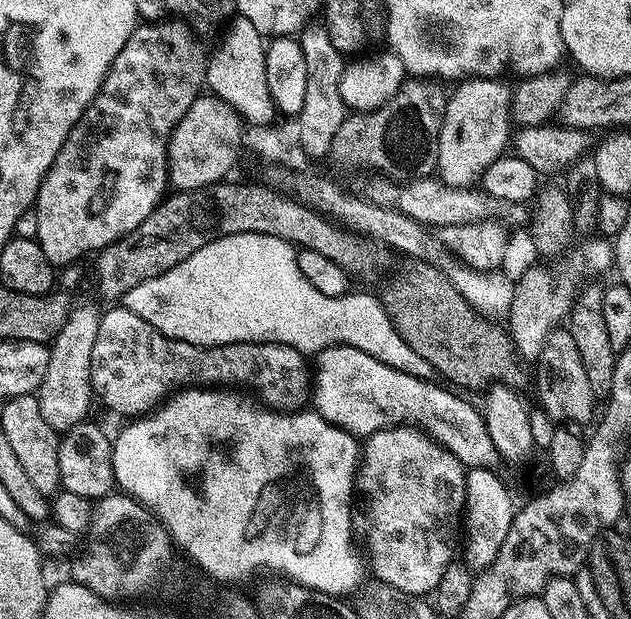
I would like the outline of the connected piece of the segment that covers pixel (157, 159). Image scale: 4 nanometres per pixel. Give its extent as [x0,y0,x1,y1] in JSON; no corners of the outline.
[35,20,207,268]

